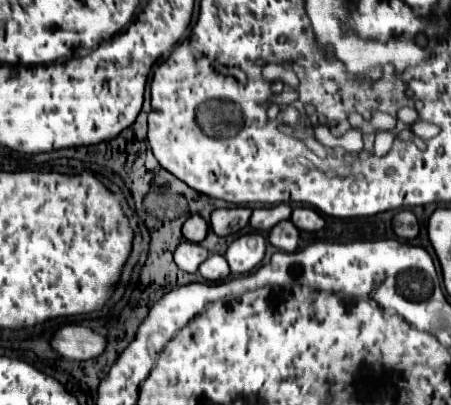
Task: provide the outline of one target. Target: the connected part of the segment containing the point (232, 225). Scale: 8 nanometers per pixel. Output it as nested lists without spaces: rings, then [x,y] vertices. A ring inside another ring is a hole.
[[[226,207],[226,209],[214,209],[210,225],[216,235],[226,237],[232,233],[238,233],[248,225],[252,209],[250,207]]]

